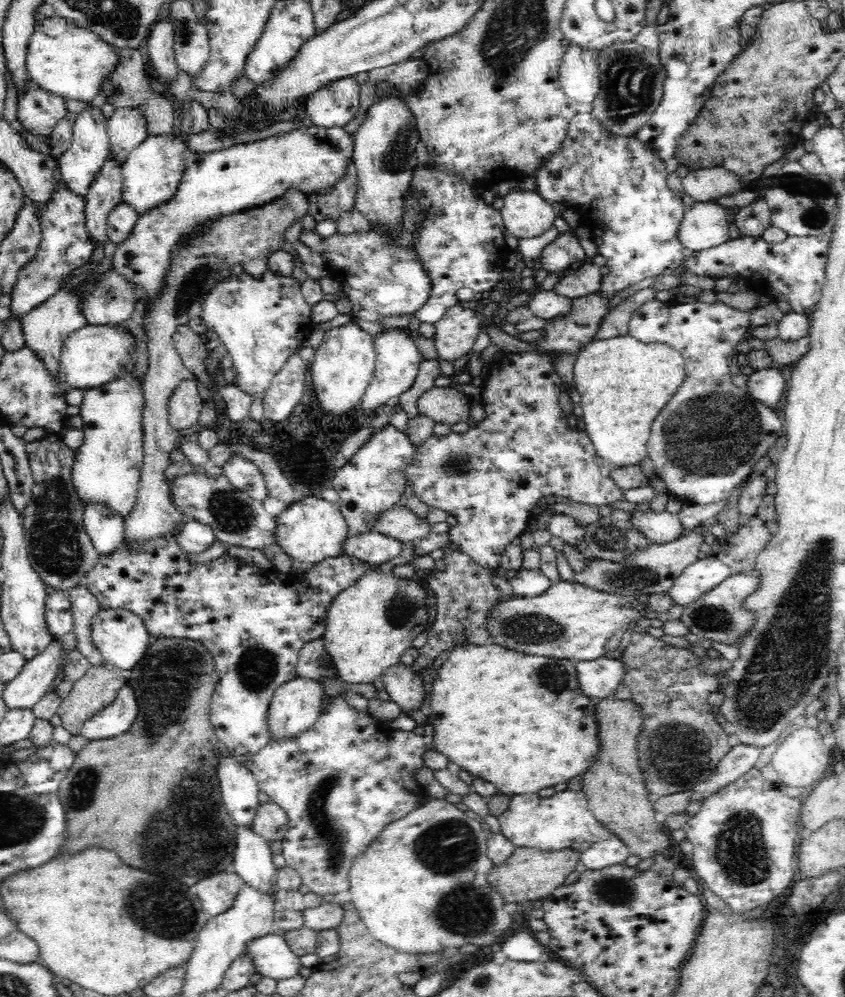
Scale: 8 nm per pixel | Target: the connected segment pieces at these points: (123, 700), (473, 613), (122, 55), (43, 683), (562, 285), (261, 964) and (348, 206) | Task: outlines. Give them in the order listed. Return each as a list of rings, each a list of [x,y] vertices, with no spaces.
[[[127,683],[119,690],[110,706],[104,707],[80,726],[80,734],[88,740],[112,738],[126,732],[138,714],[138,702],[134,689]]]
[[[452,545],[442,548],[444,558],[449,561],[447,573],[430,573],[422,576],[422,581],[426,588],[430,588],[436,597],[436,618],[427,631],[427,642],[419,648],[419,655],[416,662],[410,668],[417,674],[424,668],[428,668],[434,659],[444,650],[456,648],[464,643],[478,646],[490,642],[490,633],[486,629],[486,622],[493,607],[500,603],[497,585],[492,583],[495,568],[485,568],[478,565],[468,555],[459,552]]]
[[[115,48],[117,54],[119,55],[119,62],[117,63],[117,68],[111,73],[111,76],[107,78],[104,82],[101,94],[93,100],[91,103],[94,107],[101,107],[105,103],[114,105],[115,108],[131,108],[140,107],[142,117],[146,121],[148,126],[148,137],[152,136],[163,136],[163,135],[174,135],[174,118],[176,118],[176,112],[174,112],[173,103],[164,98],[158,92],[154,92],[150,87],[152,79],[146,73],[146,55],[141,49],[118,49]]]
[[[54,639],[40,654],[31,658],[16,678],[5,684],[2,698],[6,707],[10,710],[32,709],[44,694],[52,688],[60,668],[63,668],[66,664],[66,654],[59,639]]]
[[[585,261],[560,275],[553,289],[556,294],[569,299],[580,298],[599,292],[602,278],[600,267]]]
[[[274,932],[249,941],[244,948],[244,955],[252,957],[256,972],[274,980],[294,978],[303,967],[300,957],[292,952],[284,936]]]
[[[352,158],[348,160],[344,178],[340,178],[340,182],[336,182],[334,185],[330,191],[307,195],[308,214],[316,222],[322,222],[328,218],[337,221],[344,212],[355,208],[357,172]]]

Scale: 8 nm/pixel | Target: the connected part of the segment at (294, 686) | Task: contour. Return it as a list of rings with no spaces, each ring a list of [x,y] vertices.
[[[298,676],[279,686],[273,694],[268,708],[268,727],[270,727],[270,740],[293,738],[297,734],[308,730],[320,718],[323,709],[323,700],[326,698],[320,682],[312,678]]]

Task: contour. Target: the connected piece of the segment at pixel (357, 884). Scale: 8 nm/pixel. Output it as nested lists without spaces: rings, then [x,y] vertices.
[[[445,798],[428,799],[425,804],[420,805],[418,808],[412,810],[412,812],[405,814],[402,818],[399,818],[399,820],[386,826],[386,828],[378,834],[376,840],[364,850],[364,854],[360,854],[360,856],[354,858],[348,876],[352,903],[356,909],[358,909],[360,918],[364,926],[370,931],[370,934],[382,944],[408,954],[434,954],[434,952],[440,952],[440,950],[444,953],[452,953],[459,950],[490,946],[490,944],[499,946],[500,940],[506,936],[508,928],[512,928],[514,918],[512,914],[504,911],[506,903],[504,903],[502,894],[496,891],[492,885],[488,884],[488,870],[492,870],[495,864],[494,861],[488,857],[488,853],[486,853],[486,850],[488,850],[486,840],[488,840],[488,836],[486,832],[482,830],[482,824],[478,822],[476,816],[470,812],[458,809],[454,803],[446,801]]]

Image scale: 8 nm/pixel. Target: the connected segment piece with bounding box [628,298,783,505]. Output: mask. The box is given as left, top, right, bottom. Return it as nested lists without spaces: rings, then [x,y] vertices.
[[[652,298],[644,301],[630,316],[629,336],[642,343],[666,344],[684,357],[684,382],[672,395],[672,402],[668,402],[658,414],[647,442],[648,456],[655,465],[656,476],[666,483],[668,494],[684,504],[709,505],[726,501],[734,488],[752,473],[754,464],[767,455],[782,435],[780,428],[783,427],[778,416],[768,410],[768,406],[760,406],[760,401],[748,396],[746,388],[732,383],[728,360],[750,328],[749,311],[732,308],[722,301],[709,304],[695,299],[666,302]]]

